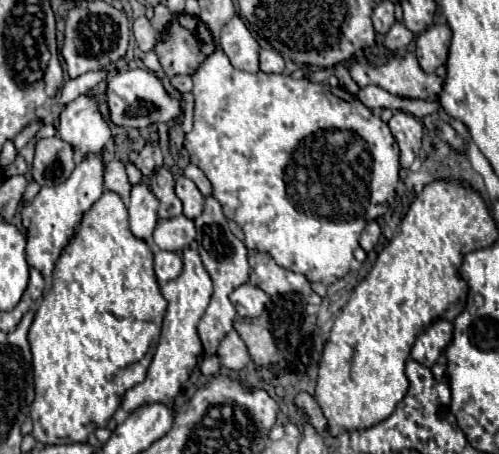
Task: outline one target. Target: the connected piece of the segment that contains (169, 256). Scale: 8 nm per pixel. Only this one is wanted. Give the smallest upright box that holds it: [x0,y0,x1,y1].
[155,251,183,285]

